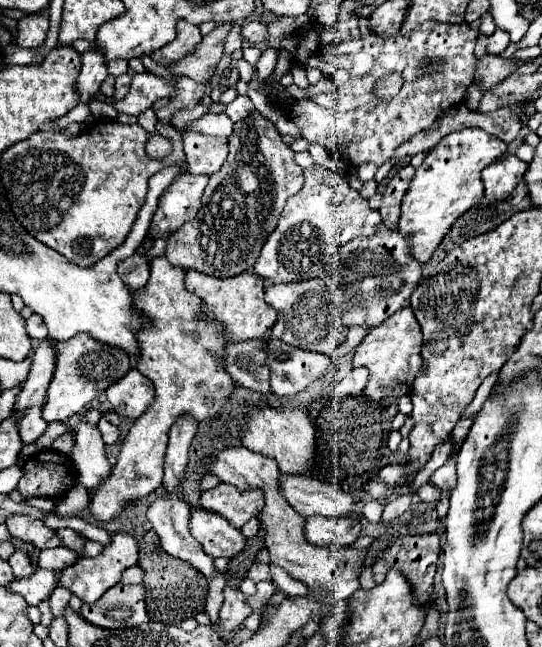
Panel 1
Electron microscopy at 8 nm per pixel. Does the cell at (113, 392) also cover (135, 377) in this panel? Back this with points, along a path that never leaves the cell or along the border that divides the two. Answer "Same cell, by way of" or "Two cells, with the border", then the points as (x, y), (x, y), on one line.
Same cell, by way of (125, 385)

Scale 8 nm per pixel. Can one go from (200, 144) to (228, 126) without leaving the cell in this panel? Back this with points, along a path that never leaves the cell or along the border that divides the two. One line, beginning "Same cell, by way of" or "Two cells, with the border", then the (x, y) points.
Two cells, with the border (183, 134), (186, 134), (187, 132), (196, 132), (228, 138)

